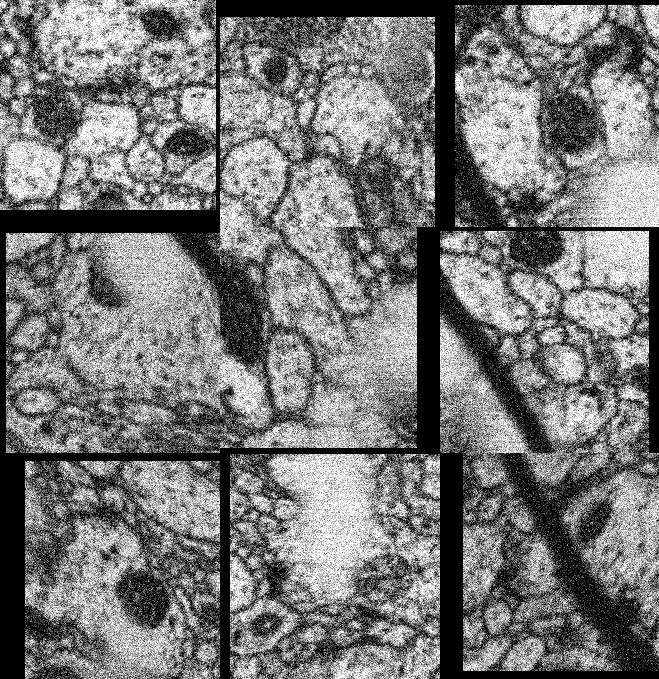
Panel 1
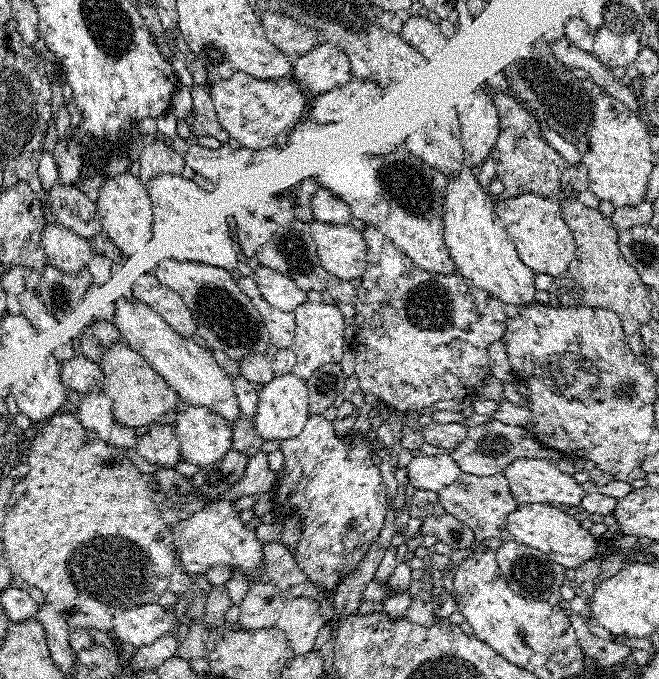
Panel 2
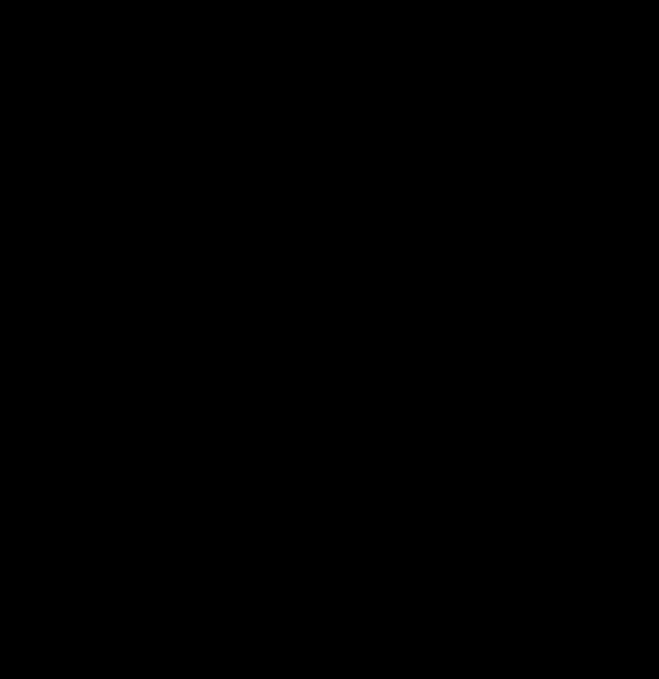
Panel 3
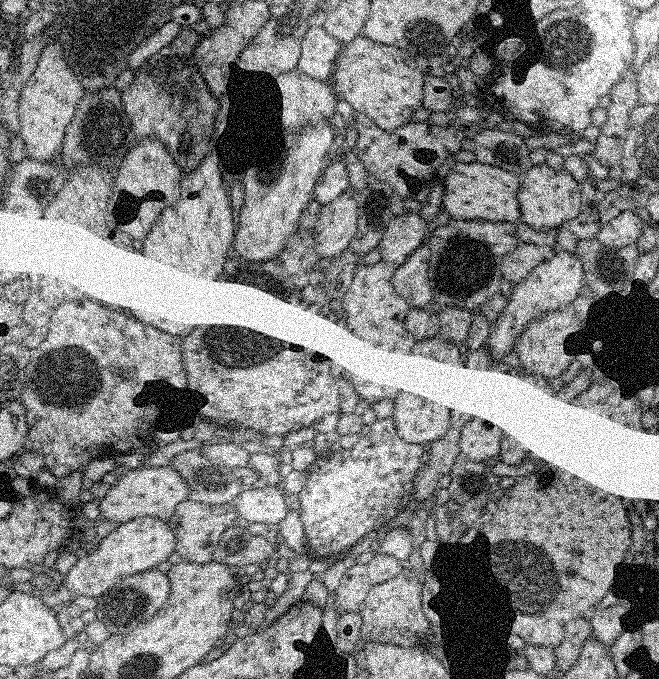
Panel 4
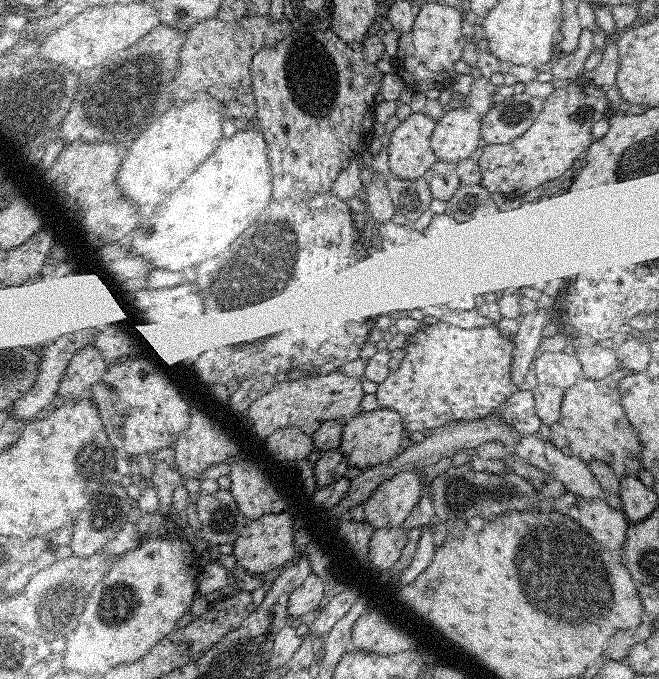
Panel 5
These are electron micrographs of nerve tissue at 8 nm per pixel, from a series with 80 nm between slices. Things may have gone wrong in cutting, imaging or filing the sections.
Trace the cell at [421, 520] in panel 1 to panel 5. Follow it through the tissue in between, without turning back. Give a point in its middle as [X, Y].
[219, 57]

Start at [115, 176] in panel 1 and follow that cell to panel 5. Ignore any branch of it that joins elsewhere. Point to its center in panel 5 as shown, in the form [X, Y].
[283, 446]

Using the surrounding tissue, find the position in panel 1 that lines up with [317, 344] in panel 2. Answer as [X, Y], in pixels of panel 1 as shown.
[97, 127]

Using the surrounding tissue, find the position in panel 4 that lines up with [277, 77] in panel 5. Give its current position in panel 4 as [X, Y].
[75, 333]

